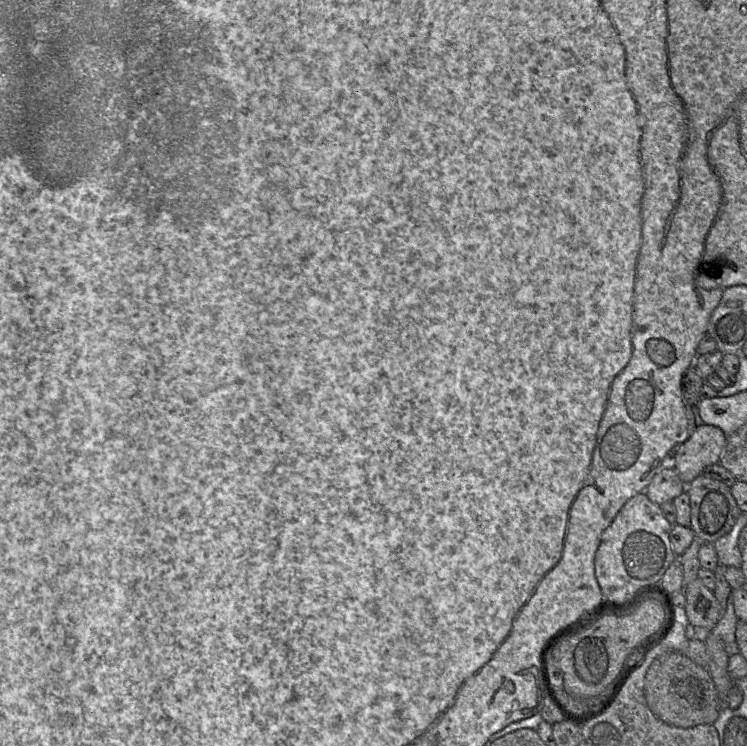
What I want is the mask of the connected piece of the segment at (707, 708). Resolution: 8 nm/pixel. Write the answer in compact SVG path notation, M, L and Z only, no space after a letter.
M668 651L654 659L645 675L645 697L656 717L669 725L680 728L713 724L721 710L721 700L708 670L693 662L682 651Z

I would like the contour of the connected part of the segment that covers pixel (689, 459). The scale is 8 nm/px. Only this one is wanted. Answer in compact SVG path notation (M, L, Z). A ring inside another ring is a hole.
M697 426L692 435L675 451L672 466L685 485L703 474L706 467L718 463L724 452L727 436L716 426Z

